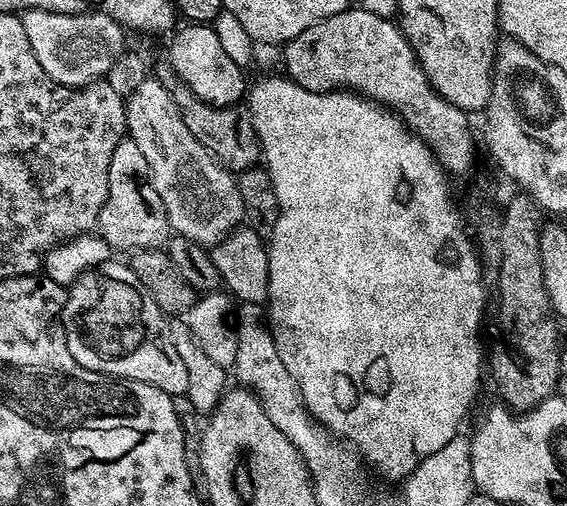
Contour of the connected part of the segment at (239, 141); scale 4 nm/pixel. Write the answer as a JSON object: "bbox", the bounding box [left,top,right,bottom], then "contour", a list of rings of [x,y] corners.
{"bbox":[155,65,262,173],"contour":[[[162,65],[158,71],[155,71],[155,77],[165,86],[167,93],[171,93],[187,129],[195,133],[195,141],[199,141],[199,145],[206,147],[228,171],[240,173],[249,167],[258,166],[262,158],[259,137],[255,133],[255,125],[251,121],[248,110],[244,106],[213,107],[210,103],[202,103],[195,97],[195,93],[191,93],[191,89],[187,89],[184,81],[168,65]]]}

